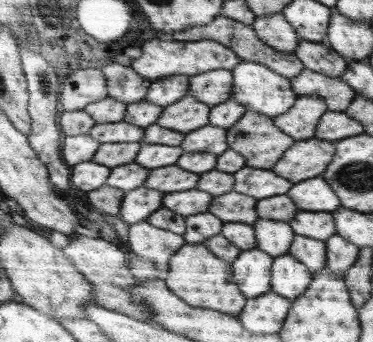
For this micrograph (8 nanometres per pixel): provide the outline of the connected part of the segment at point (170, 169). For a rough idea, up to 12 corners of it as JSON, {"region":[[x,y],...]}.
{"region":[[155,168],[145,188],[169,193],[195,188],[199,174]]}

